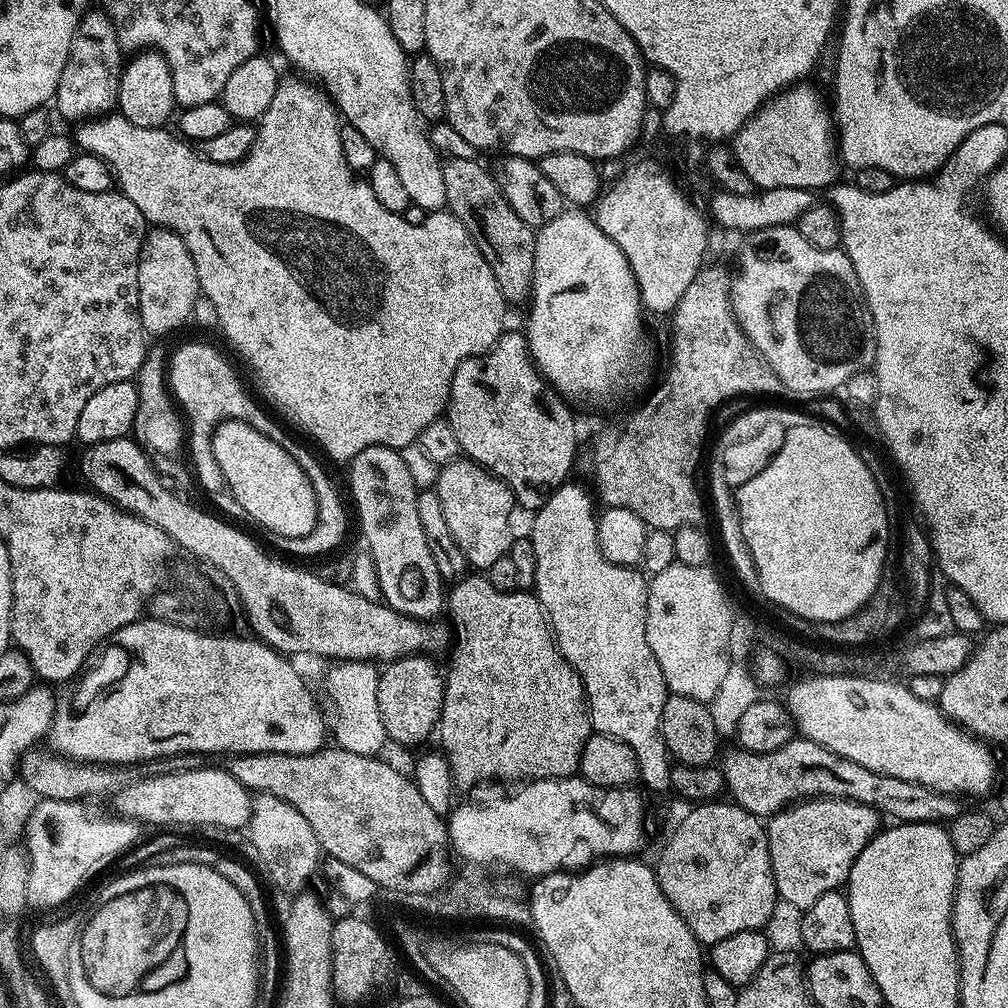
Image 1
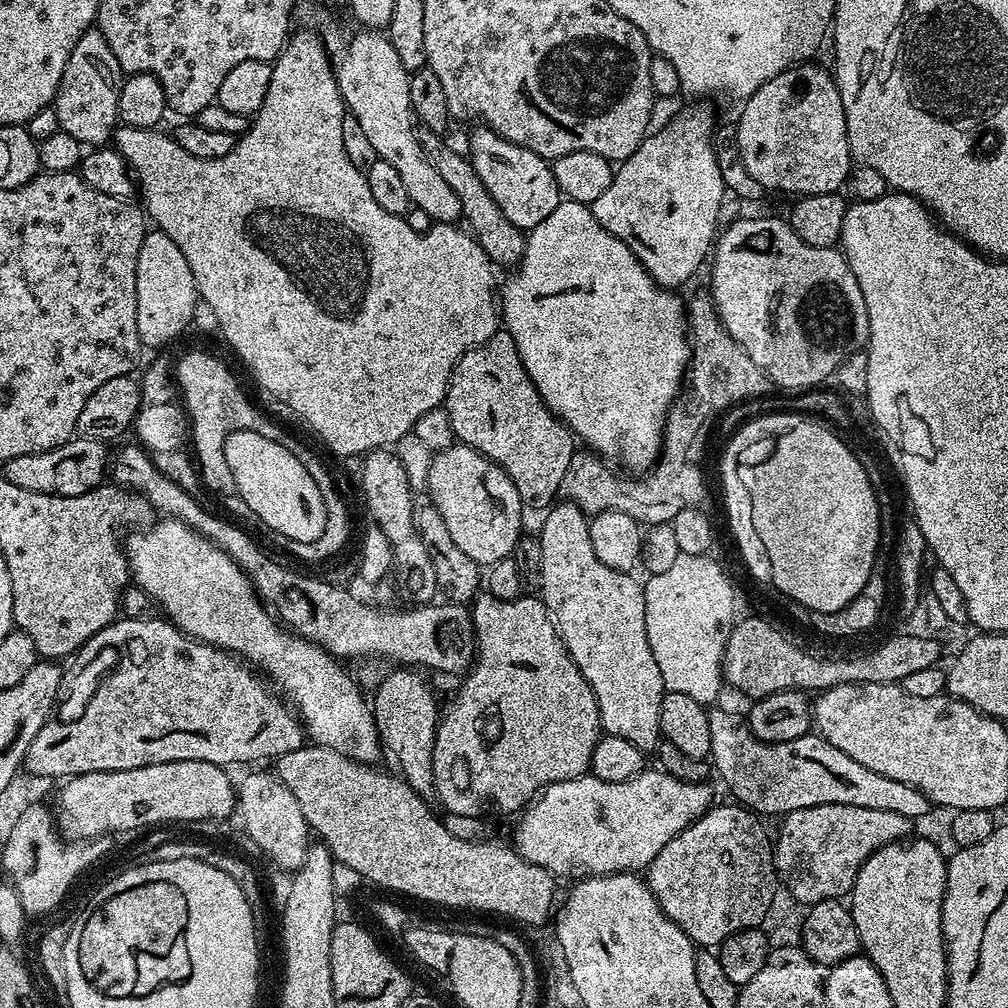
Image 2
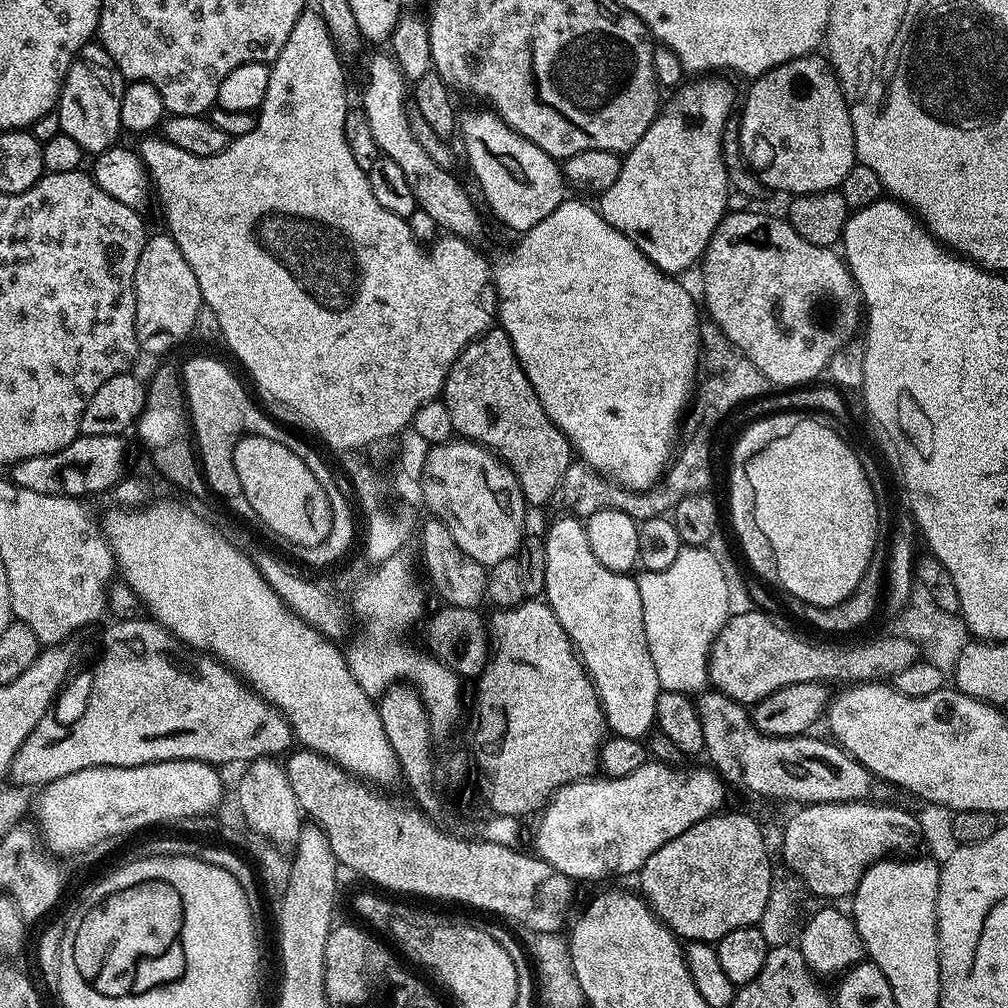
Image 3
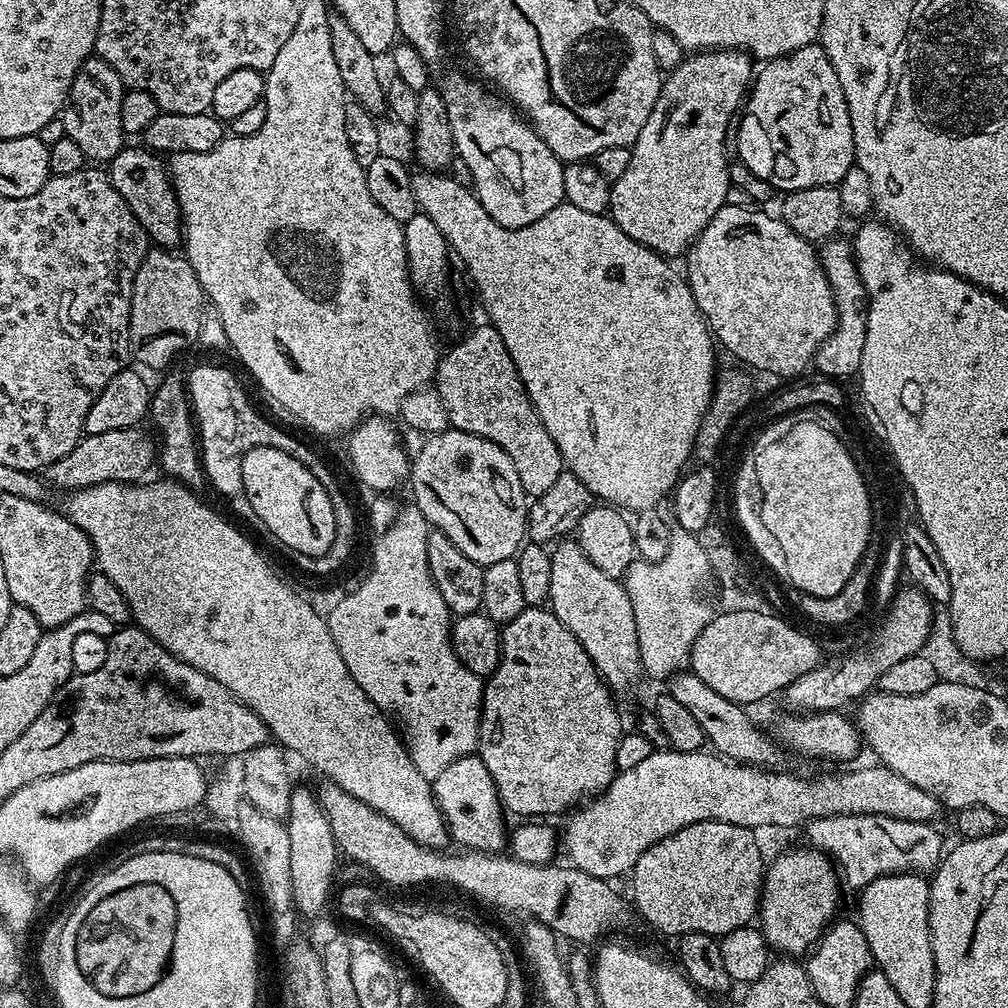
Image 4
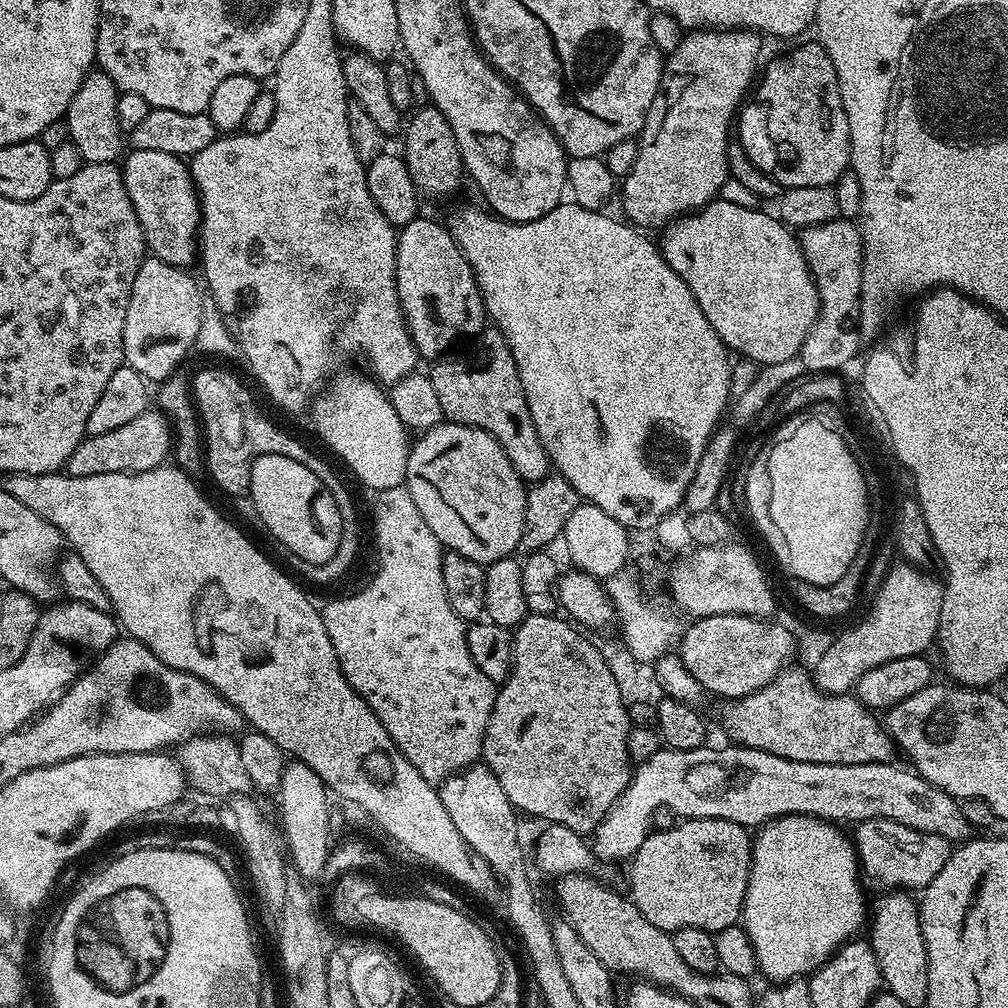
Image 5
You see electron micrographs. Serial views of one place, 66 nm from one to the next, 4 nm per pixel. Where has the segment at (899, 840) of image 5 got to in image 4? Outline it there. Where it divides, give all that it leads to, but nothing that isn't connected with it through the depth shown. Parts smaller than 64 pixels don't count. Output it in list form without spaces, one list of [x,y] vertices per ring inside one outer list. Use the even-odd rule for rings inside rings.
[[[846,814],[827,816],[810,820],[806,825],[807,843],[819,848],[836,865],[838,875],[845,885],[855,890],[863,890],[870,882],[883,876],[902,876],[905,874],[931,874],[936,871],[946,851],[946,843],[932,824],[906,822],[902,818],[890,818],[882,814]]]

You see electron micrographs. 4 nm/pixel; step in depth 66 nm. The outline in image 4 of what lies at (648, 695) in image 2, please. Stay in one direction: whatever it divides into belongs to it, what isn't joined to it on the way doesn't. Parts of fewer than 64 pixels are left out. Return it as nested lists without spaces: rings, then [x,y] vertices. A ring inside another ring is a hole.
[[[561,539],[550,555],[550,611],[570,634],[574,634],[574,638],[578,638],[578,642],[582,642],[586,654],[590,654],[601,678],[613,693],[626,691],[639,676],[641,678],[642,669],[634,611],[623,583],[617,577],[602,574],[602,570],[586,558],[575,539]]]

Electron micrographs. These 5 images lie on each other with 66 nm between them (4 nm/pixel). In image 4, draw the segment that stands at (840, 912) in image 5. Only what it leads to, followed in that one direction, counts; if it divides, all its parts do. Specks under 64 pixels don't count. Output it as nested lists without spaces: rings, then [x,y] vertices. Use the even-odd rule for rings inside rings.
[[[803,847],[798,849],[797,852],[784,852],[773,864],[771,861],[767,865],[764,874],[764,887],[760,894],[759,927],[762,929],[769,945],[775,951],[776,948],[780,951],[777,953],[788,958],[800,958],[800,955],[803,957],[815,945],[825,928],[837,919],[836,907],[840,904],[842,881],[838,875],[836,865],[819,848]]]

